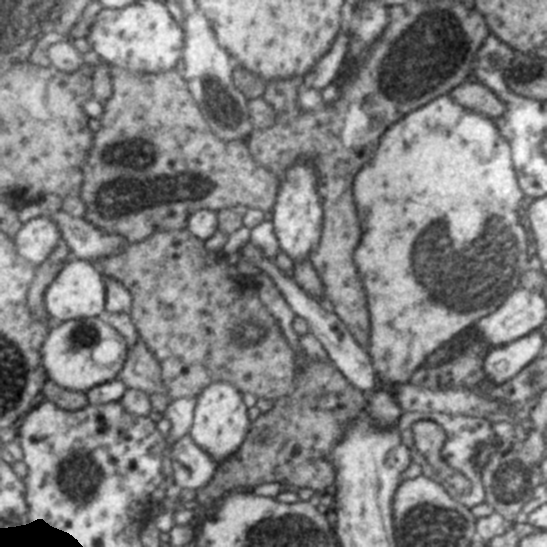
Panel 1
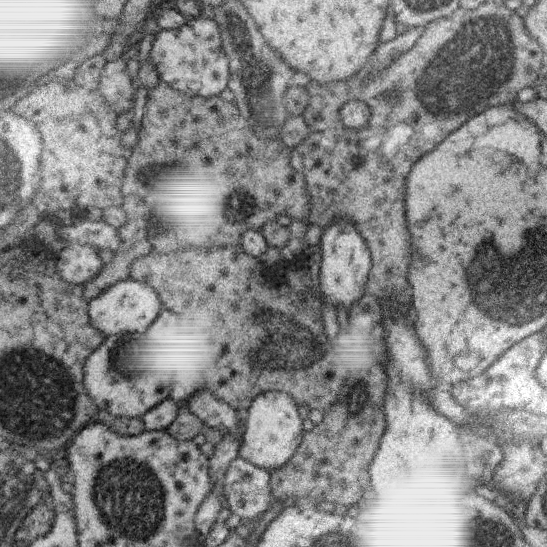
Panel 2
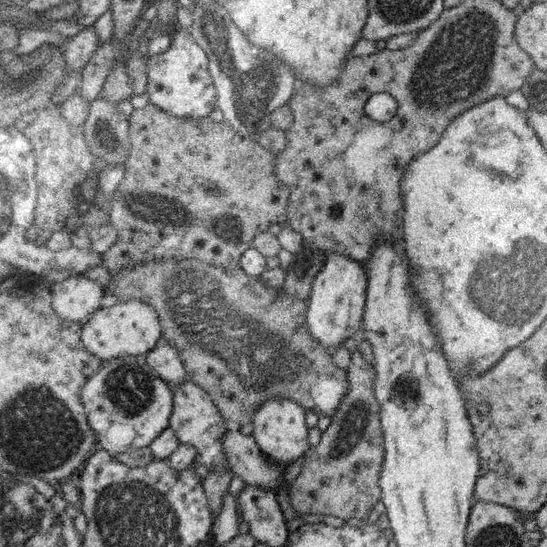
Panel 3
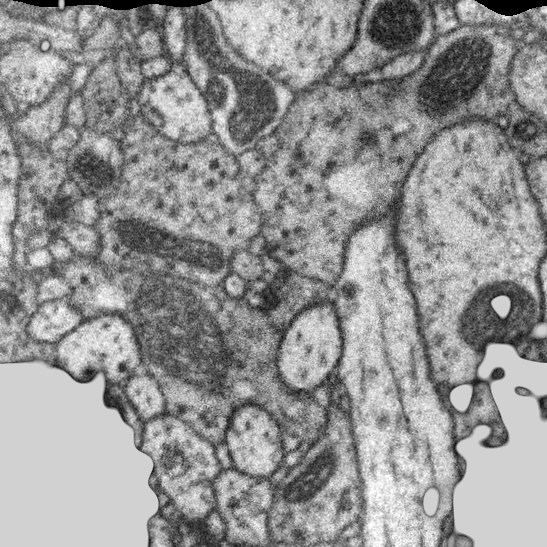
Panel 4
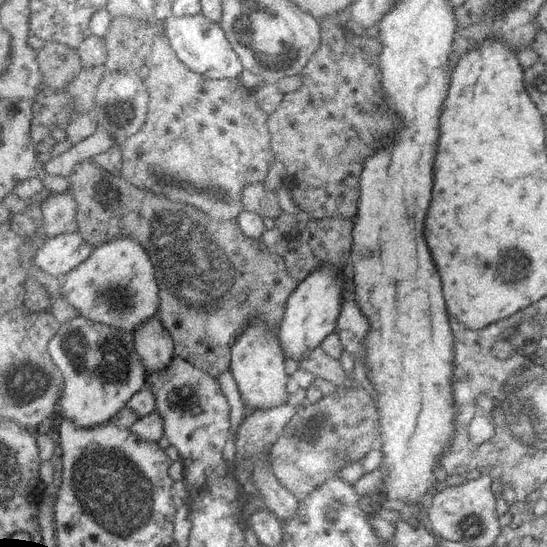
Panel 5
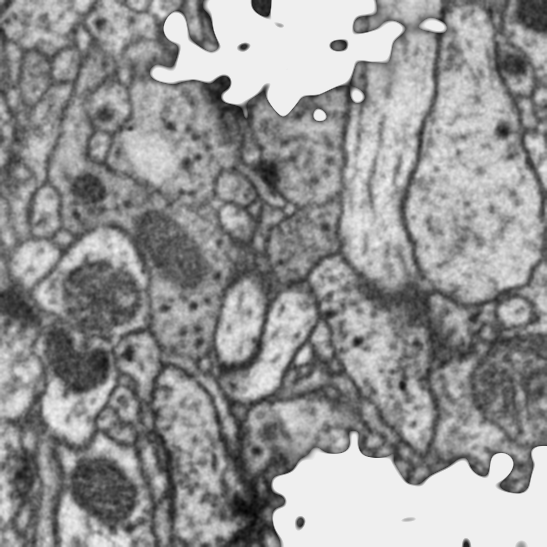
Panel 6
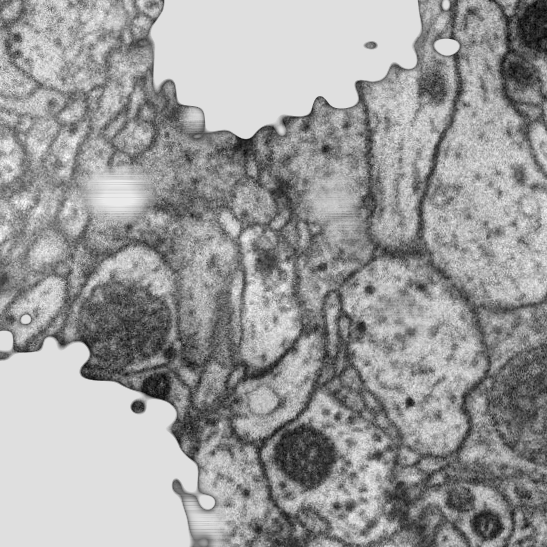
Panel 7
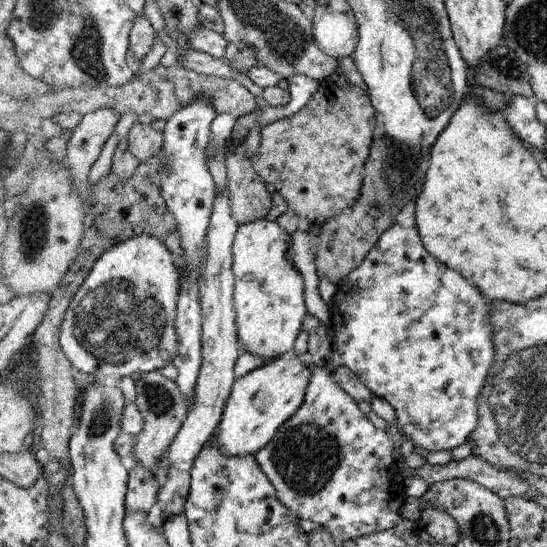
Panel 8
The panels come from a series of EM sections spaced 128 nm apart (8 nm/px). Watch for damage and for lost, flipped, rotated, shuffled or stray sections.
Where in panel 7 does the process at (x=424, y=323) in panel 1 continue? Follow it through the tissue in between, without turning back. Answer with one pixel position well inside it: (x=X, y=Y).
(x=493, y=223)

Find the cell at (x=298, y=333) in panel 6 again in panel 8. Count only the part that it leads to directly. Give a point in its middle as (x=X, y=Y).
(x=260, y=403)

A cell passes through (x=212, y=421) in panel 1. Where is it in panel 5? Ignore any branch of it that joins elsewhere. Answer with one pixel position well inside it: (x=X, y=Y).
(x=257, y=362)

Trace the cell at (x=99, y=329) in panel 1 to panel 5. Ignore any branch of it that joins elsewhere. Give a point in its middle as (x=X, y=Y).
(x=104, y=372)

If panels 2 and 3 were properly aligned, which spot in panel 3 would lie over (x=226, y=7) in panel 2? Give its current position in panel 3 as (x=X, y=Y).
(x=210, y=28)

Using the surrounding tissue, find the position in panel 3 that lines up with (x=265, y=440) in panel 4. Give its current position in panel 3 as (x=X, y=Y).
(x=289, y=412)

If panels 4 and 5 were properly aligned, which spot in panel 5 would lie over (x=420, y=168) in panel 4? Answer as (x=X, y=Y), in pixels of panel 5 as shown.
(x=443, y=118)

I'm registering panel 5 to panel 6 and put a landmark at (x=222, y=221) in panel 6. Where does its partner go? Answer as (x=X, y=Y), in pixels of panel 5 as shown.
(x=238, y=228)

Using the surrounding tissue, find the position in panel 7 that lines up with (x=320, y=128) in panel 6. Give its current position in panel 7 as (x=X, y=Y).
(x=339, y=149)

